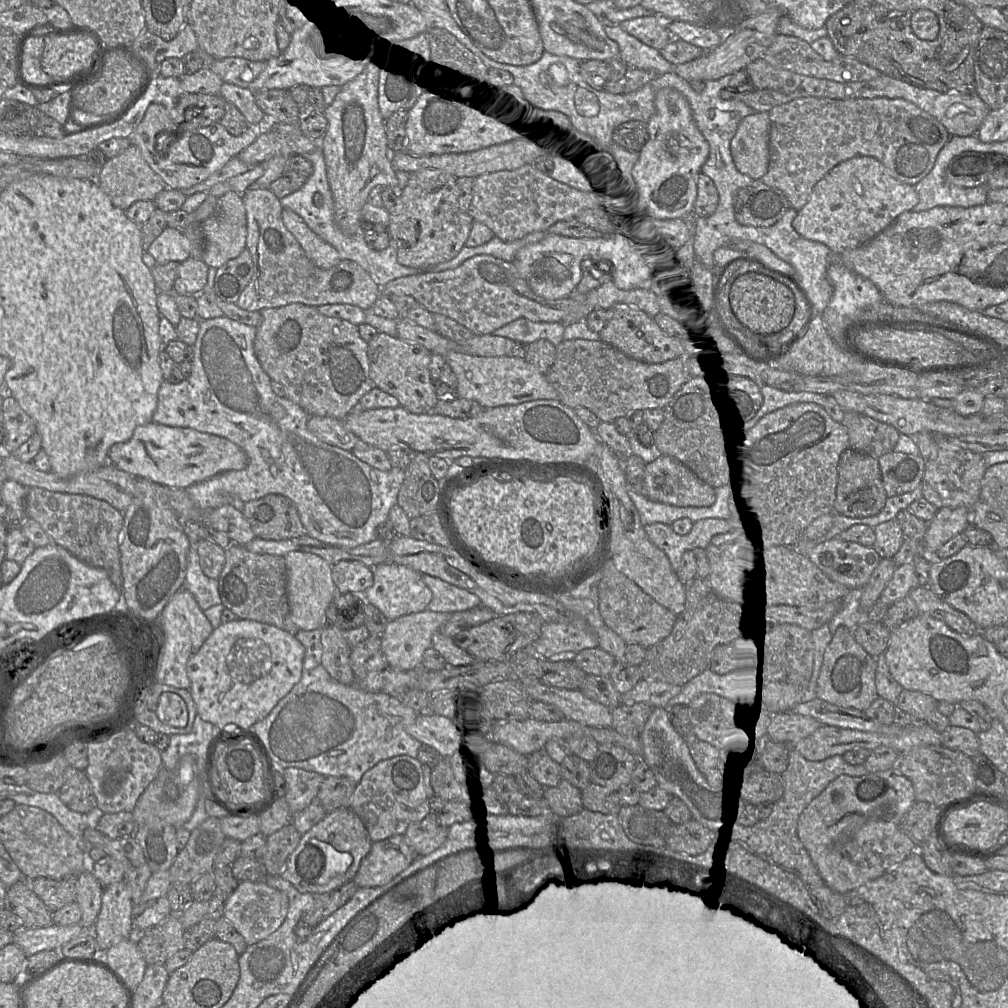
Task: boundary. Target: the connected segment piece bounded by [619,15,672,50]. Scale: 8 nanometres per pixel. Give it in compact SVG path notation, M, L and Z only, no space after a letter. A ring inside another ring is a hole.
M655 15L628 19L619 26L641 43L657 50L663 48L672 38L667 28L658 23Z

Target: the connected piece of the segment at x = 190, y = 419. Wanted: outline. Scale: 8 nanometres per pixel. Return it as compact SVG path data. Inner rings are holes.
M226 316L200 320L199 332L196 341L192 346L193 358L191 361L192 371L190 375L178 384L170 383L168 380L164 380L161 383L158 391L157 408L152 418L153 422L171 427L192 428L199 432L226 438L239 446L248 458L248 464L244 469L218 473L211 478L195 483L184 490L186 490L193 502L203 510L218 508L226 504L242 505L245 502L260 499L269 494L281 494L289 498L295 504L300 520L306 529L307 535L310 537L318 539L326 544L346 548L353 548L375 540L377 526L388 520L390 509L397 503L398 493L405 479L405 469L392 467L389 471L378 470L358 459L351 451L326 444L312 434L307 428L307 422L310 416L288 398L284 396L279 397L273 392L271 388L272 380L263 370L254 352L256 328L257 327L239 323Z

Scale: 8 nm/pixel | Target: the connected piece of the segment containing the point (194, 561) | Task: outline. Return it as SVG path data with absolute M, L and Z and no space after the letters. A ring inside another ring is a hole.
M183 522L183 530L190 545L183 588L194 596L201 610L205 611L220 604L221 599L218 592L218 580L207 577L200 567L197 547L200 540L198 527L201 525L203 524Z

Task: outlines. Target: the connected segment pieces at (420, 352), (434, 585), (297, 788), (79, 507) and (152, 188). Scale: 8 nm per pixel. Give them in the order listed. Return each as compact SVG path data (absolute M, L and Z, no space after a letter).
M378 332L368 342L367 353L370 377L376 387L397 398L401 407L414 414L432 412L439 398L429 369L432 353L427 348Z
M421 574L421 577L432 591L432 600L427 606L429 611L453 613L469 610L481 604L477 595L465 589L428 574Z
M297 767L277 768L287 783L285 800L292 815L305 809L313 800L324 776L313 771L307 771Z
M39 487L27 488L25 512L40 524L52 543L65 548L90 566L105 569L112 583L122 593L119 546L124 513L92 496L54 492Z
M134 144L121 154L107 159L99 171L97 184L110 197L113 205L124 211L137 201L154 200L159 192L167 188L162 178L153 171L140 149Z

